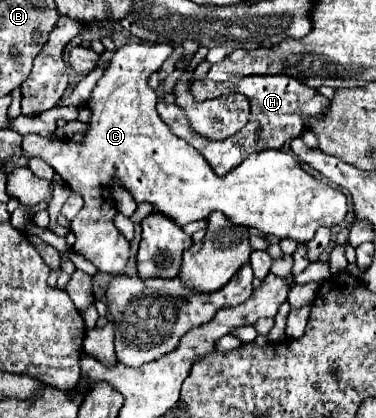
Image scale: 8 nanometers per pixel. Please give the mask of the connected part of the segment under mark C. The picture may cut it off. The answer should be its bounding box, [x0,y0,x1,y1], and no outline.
[21,44,347,274]

